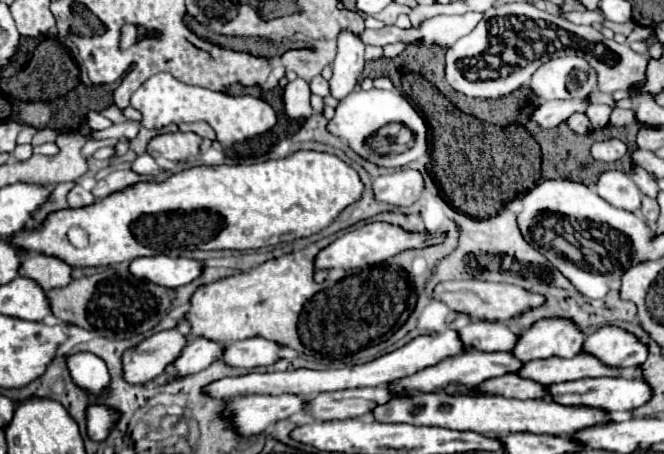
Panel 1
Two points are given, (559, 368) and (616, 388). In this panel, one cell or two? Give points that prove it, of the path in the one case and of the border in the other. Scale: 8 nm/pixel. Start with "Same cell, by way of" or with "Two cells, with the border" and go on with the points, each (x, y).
Two cells, with the border (549, 386), (558, 383), (566, 383), (566, 381), (577, 381), (587, 378), (616, 378), (624, 376)

